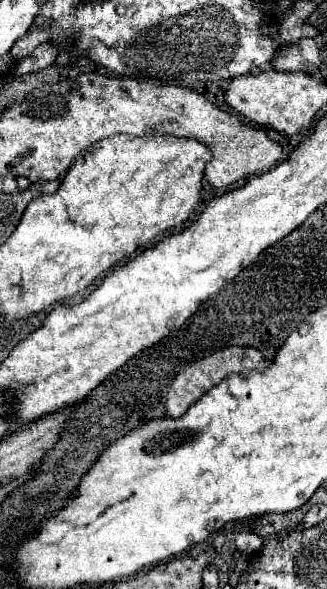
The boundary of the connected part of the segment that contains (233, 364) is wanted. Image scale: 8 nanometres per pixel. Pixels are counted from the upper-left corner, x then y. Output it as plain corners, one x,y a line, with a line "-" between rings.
233,346
233,348
227,348
227,350
219,350
219,352
211,354
211,356
205,356
205,358
201,358
201,360
193,362
191,366
183,368
183,370
175,376
175,380
173,380
173,384
171,384
169,392
167,392
167,402
165,402
167,414
173,414
173,418
183,416
185,410
187,410
193,402
197,402
209,388
213,388
215,384
219,384
219,382
221,382
225,376
229,376
231,372
251,372
251,370
263,372
265,368
267,368
267,358
263,356
263,352
259,352
257,348
249,348
249,346

